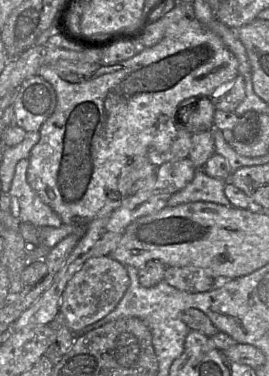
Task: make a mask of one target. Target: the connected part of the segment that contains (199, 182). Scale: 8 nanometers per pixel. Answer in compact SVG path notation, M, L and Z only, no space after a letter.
M197 169L193 180L183 189L174 193L167 201L168 206L177 206L179 204L206 201L231 206L224 193L226 181L213 178L207 175L203 169Z

